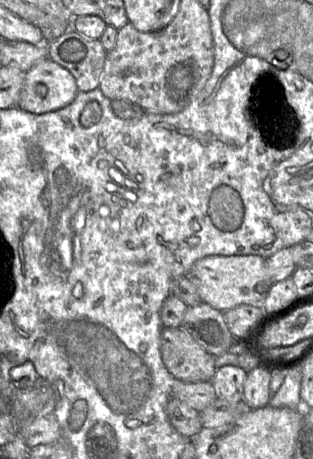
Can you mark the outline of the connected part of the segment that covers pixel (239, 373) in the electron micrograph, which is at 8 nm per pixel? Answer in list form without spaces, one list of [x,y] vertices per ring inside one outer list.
[[[231,365],[217,368],[211,380],[217,397],[228,402],[240,403],[243,400],[247,373],[244,369]]]

